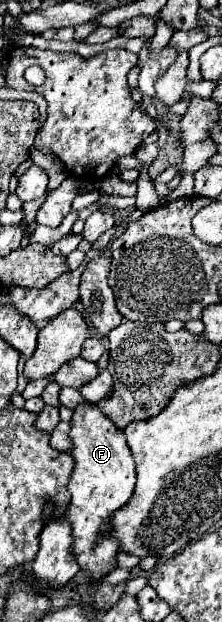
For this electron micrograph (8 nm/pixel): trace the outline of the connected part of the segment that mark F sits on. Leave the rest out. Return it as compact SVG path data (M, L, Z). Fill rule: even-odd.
M82 402L74 408L70 440L74 472L68 482L72 500L66 510L66 518L70 520L74 530L74 554L82 570L90 572L94 578L102 578L116 562L118 544L112 538L102 538L100 530L108 522L106 518L110 518L118 508L122 508L134 492L134 458L126 444L124 432L118 430L114 422L108 420L108 416L92 402Z

